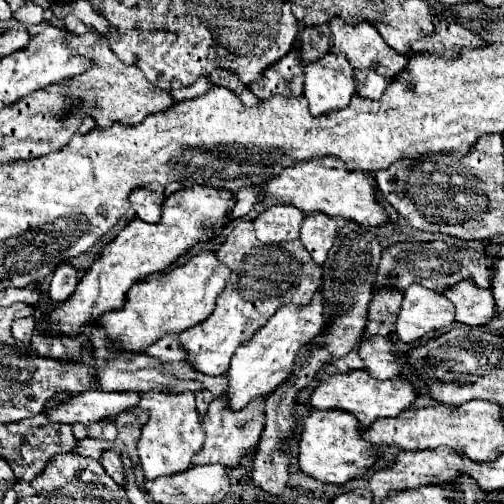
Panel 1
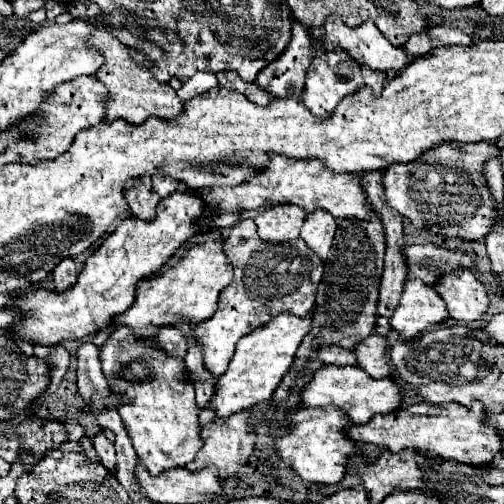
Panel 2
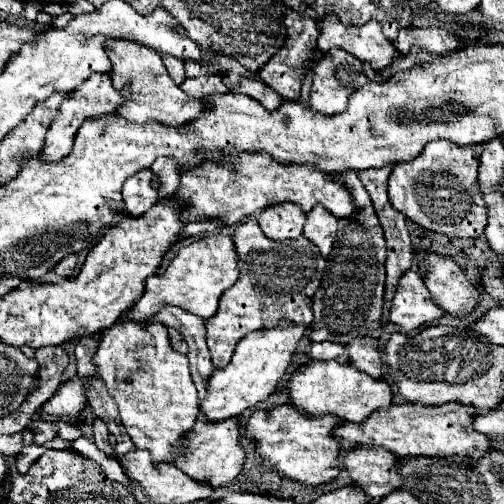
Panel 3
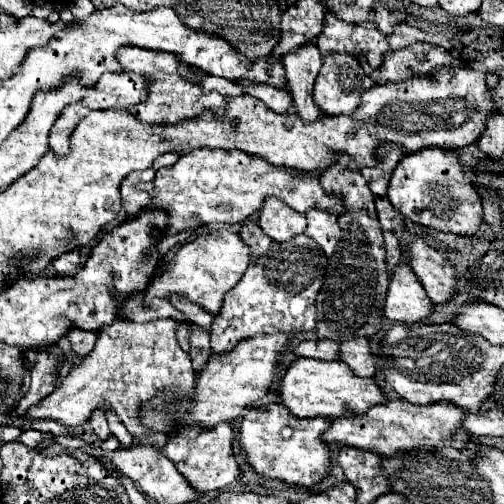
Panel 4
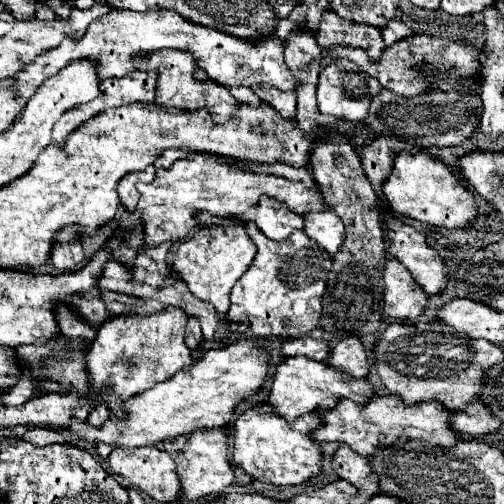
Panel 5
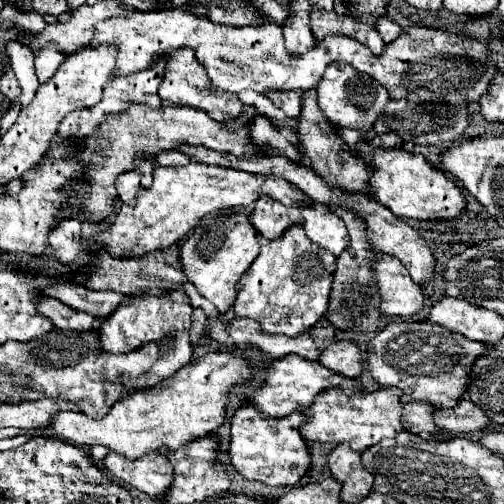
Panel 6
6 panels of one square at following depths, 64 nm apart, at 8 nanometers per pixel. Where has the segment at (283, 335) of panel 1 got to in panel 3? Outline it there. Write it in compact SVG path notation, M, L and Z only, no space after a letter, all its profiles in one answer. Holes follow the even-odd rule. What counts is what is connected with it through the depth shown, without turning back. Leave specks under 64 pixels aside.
M280 320L276 328L264 328L244 336L236 344L230 364L224 370L214 370L212 378L208 380L208 396L200 404L200 412L206 414L208 420L216 422L240 416L254 404L264 402L276 390L276 384L280 382L284 370L288 368L292 354L296 352L304 332L306 326L296 326L290 320Z

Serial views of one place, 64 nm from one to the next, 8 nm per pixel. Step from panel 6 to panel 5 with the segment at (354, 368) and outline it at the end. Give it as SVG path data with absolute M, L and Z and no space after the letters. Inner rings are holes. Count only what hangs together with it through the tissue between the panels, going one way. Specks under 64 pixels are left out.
M358 336L338 342L338 346L330 352L328 364L344 370L354 378L366 378L370 372L370 362L368 362L364 344Z

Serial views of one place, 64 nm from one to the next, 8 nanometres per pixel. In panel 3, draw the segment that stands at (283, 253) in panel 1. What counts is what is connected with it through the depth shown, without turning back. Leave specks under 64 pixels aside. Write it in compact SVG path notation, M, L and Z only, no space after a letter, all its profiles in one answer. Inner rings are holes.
M254 220L240 222L232 234L240 276L222 298L216 316L206 320L206 344L210 350L212 366L226 368L232 358L234 346L248 332L274 328L280 318L288 318L294 324L312 324L312 296L320 286L326 260L318 248L304 236L296 240L272 242L268 240Z

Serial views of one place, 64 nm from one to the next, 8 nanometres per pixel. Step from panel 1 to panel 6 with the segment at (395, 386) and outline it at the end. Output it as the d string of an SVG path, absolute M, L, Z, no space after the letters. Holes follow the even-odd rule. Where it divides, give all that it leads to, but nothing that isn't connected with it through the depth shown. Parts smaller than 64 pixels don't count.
M288 354L284 358L274 360L272 368L266 370L266 382L260 390L256 390L256 394L250 398L250 402L264 414L264 416L272 416L272 418L284 418L292 412L298 412L302 408L312 406L316 394L330 390L330 388L340 388L344 390L348 396L356 396L356 394L364 394L364 388L356 384L356 380L340 376L328 368L324 368L320 362L316 360L306 360L300 358L296 354Z

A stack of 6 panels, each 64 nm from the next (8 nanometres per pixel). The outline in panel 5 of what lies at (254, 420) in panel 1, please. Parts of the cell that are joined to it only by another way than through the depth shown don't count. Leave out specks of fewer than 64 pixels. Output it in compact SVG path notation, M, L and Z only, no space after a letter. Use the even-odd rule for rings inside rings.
M214 428L208 432L196 432L194 436L186 438L186 446L198 446L198 452L188 452L184 460L178 462L178 476L182 482L182 500L184 502L192 502L192 500L200 500L208 494L216 494L222 492L226 486L232 484L234 480L234 470L230 466L228 460L228 428Z

